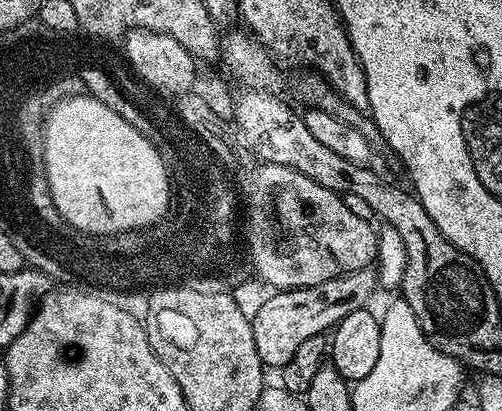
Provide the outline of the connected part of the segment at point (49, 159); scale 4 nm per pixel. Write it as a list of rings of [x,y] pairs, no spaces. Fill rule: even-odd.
[[[84,96],[69,98],[60,102],[56,109],[48,115],[44,123],[43,150],[45,170],[49,174],[53,185],[51,190],[53,204],[56,206],[60,216],[72,229],[79,230],[85,235],[114,236],[134,231],[146,231],[148,228],[162,223],[168,217],[167,209],[171,206],[171,198],[173,199],[173,183],[168,174],[166,164],[163,162],[163,156],[156,150],[156,143],[148,135],[143,134],[137,128],[133,128],[125,120],[121,120],[121,116],[117,116],[117,112],[105,108],[105,104],[101,104],[96,98]]]

